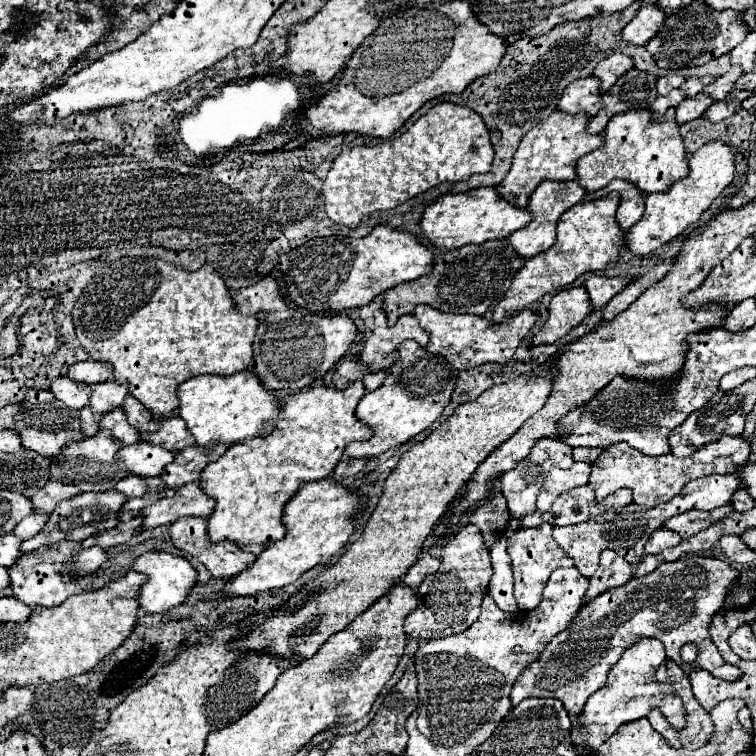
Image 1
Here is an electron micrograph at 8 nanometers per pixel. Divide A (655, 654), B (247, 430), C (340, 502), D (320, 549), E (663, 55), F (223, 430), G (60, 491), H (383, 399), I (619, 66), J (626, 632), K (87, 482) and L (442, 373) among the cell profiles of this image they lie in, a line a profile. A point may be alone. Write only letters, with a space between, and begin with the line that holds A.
A
B F
C D
E
G
H L
I
J
K

